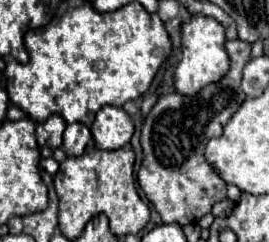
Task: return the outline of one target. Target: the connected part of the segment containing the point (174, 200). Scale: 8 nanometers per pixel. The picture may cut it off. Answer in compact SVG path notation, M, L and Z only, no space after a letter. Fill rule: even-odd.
M227 40L227 54L231 58L231 70L215 84L205 86L197 96L181 96L177 92L165 94L151 108L141 130L143 162L137 172L137 180L147 200L159 212L163 224L195 224L211 212L215 202L227 198L227 186L205 160L205 144L211 138L223 134L229 118L239 110L245 100L241 90L241 70L249 62L251 44L243 40Z

